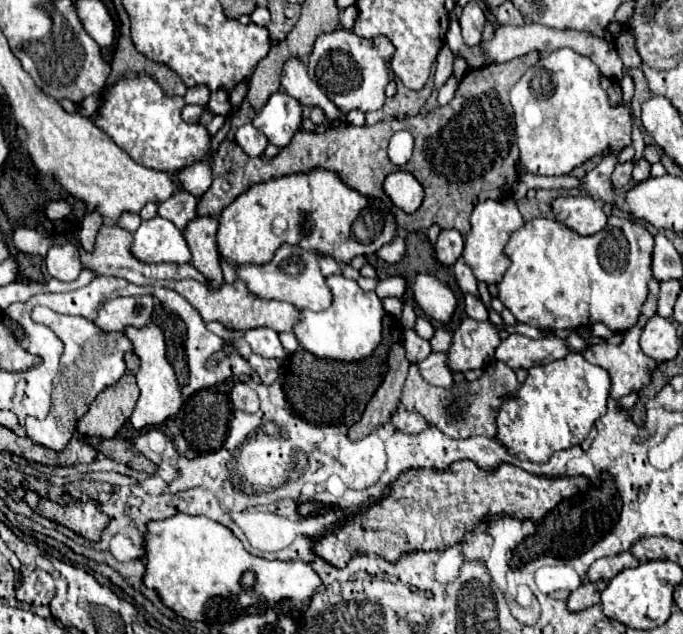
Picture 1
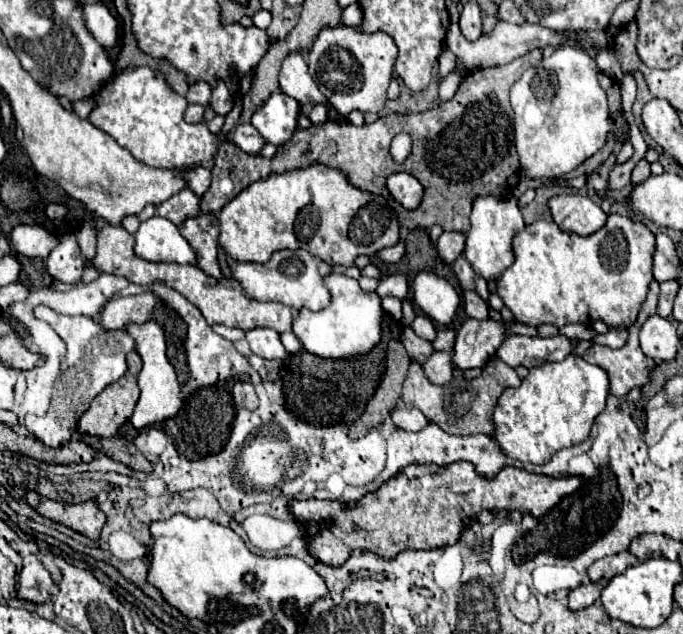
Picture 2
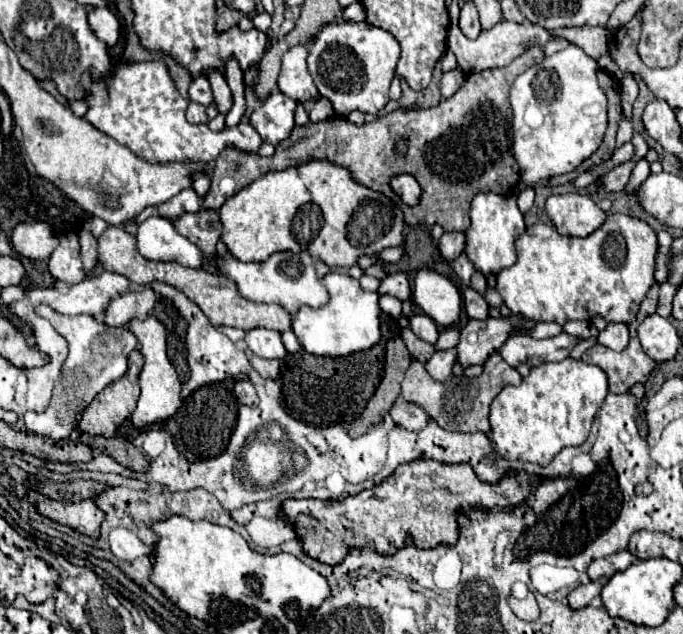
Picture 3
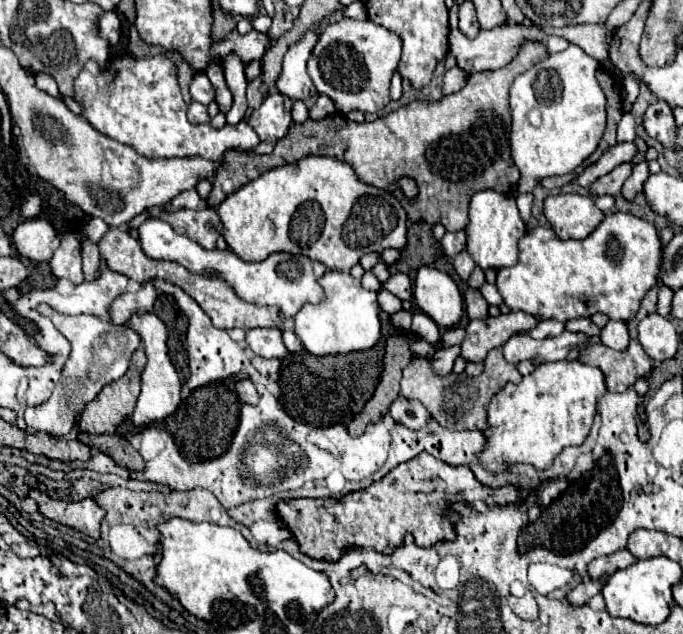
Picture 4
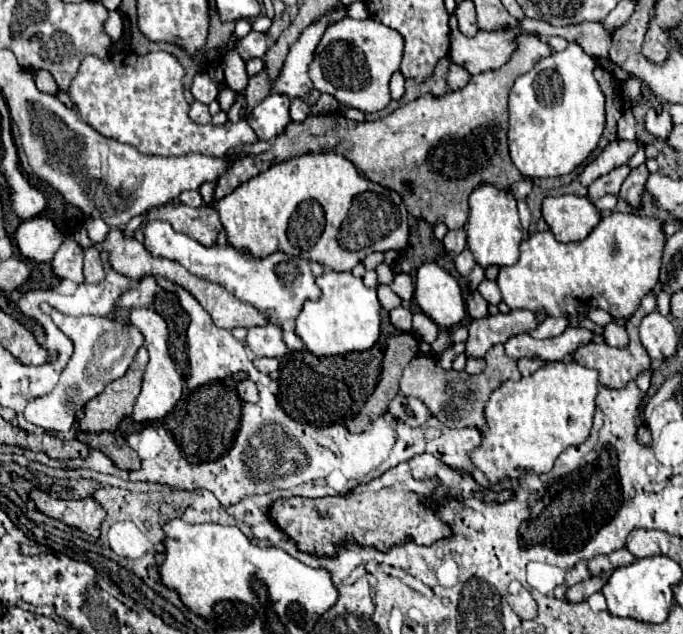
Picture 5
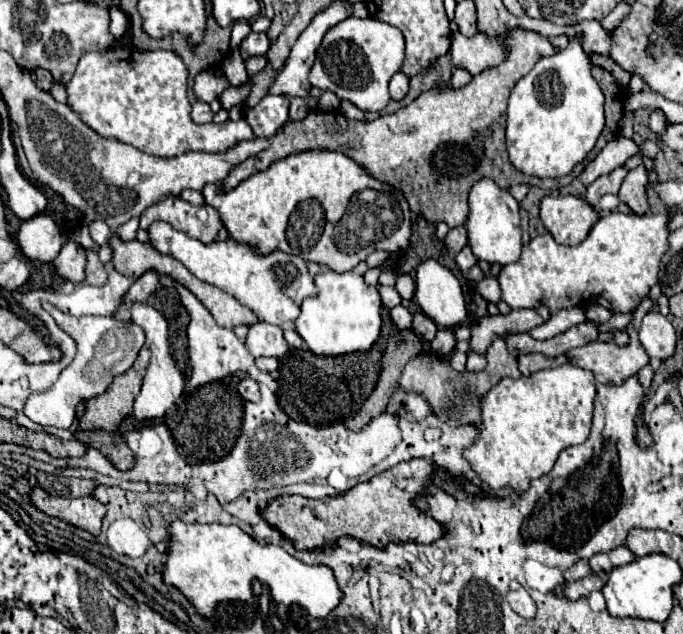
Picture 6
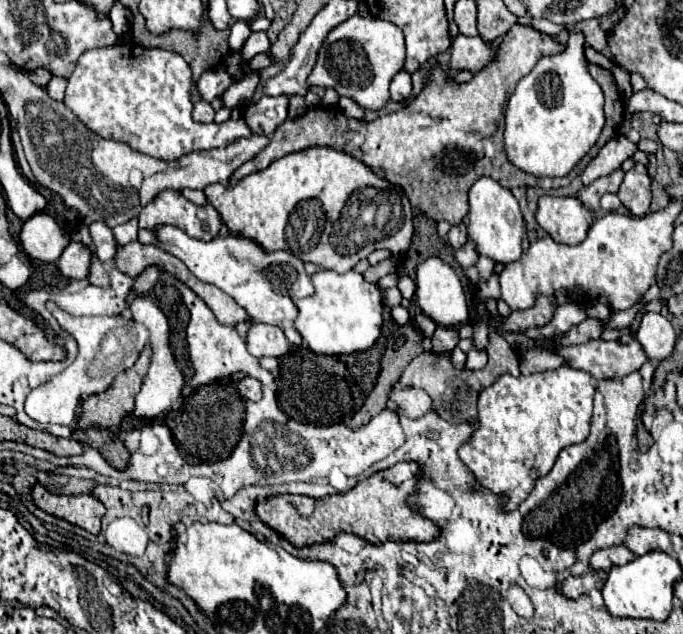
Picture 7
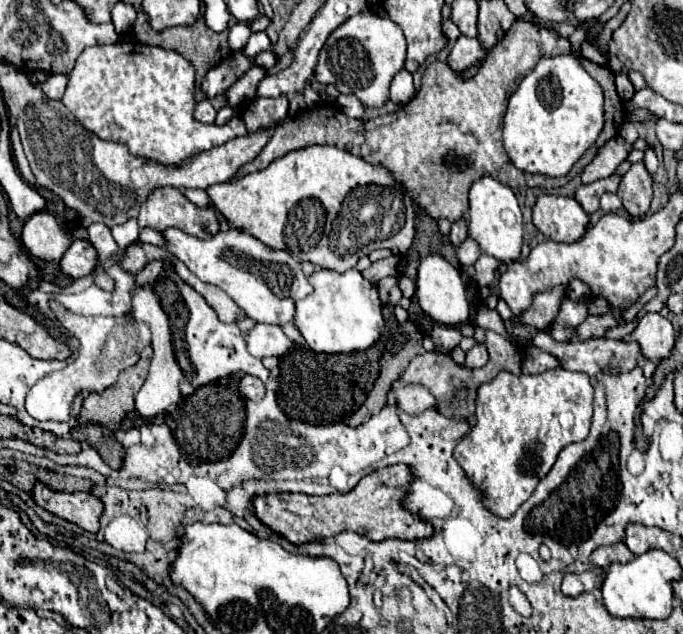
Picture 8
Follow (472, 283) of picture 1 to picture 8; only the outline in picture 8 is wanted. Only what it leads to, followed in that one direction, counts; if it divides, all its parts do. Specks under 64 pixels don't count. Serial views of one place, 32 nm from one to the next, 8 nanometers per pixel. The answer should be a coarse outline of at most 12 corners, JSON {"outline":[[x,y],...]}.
{"outline":[[468,238],[456,254],[462,266],[470,266],[482,256],[478,242]]}

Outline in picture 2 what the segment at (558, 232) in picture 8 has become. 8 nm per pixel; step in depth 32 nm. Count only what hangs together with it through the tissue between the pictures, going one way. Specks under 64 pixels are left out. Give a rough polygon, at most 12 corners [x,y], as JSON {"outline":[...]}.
{"outline":[[552,196],[560,230],[590,236],[606,212],[590,196]]}

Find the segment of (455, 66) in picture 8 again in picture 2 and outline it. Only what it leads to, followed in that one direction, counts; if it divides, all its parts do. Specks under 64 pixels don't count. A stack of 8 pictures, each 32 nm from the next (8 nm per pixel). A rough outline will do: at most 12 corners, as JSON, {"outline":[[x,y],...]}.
{"outline":[[498,22],[476,42],[449,26],[446,46],[468,70],[510,64],[532,48],[568,44],[540,24]]}

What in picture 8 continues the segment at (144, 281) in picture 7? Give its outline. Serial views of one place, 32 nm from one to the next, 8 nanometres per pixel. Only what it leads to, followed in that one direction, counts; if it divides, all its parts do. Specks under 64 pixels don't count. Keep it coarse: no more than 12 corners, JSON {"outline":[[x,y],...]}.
{"outline":[[166,260],[148,262],[138,274],[136,282],[152,280],[166,266]]}

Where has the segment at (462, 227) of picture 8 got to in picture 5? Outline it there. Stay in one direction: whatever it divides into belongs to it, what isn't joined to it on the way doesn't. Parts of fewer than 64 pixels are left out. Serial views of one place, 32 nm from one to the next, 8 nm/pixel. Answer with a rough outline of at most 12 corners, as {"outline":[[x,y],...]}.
{"outline":[[464,228],[450,230],[444,246],[450,254],[458,254],[466,248]]}

